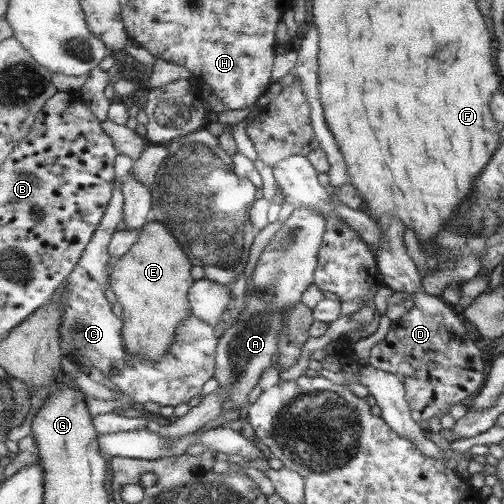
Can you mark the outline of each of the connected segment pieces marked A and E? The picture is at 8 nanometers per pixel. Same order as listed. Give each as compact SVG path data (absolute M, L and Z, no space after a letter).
M297 208L291 212L281 228L270 238L269 243L253 268L251 282L245 288L245 306L232 326L224 330L216 344L217 393L221 391L223 402L221 412L240 408L248 404L247 395L257 384L261 373L275 365L278 331L285 307L300 302L301 295L312 286L313 272L318 264L318 256L327 220L318 212L307 208Z
M146 222L130 252L114 261L110 286L125 310L122 336L127 356L159 361L169 351L176 327L191 316L188 290L194 280L189 276L189 262L176 238L160 222Z

